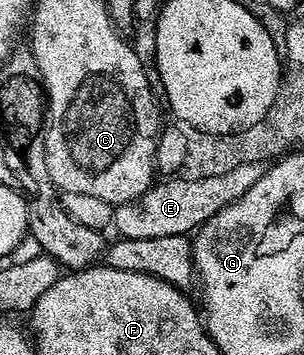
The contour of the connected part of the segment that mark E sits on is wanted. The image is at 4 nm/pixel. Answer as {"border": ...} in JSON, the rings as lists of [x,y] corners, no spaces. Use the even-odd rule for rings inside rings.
{"border":[[[266,161],[252,162],[235,167],[224,175],[215,175],[214,178],[188,178],[185,175],[176,175],[171,179],[160,179],[164,181],[157,180],[145,193],[138,195],[138,199],[113,208],[111,232],[116,232],[117,238],[125,237],[126,239],[162,239],[166,235],[191,234],[208,222],[218,211],[222,211],[222,207],[242,199],[242,195],[246,195],[246,191],[250,191],[250,187],[254,187],[254,183],[262,179],[262,175],[266,175],[269,167],[269,162]]]}

